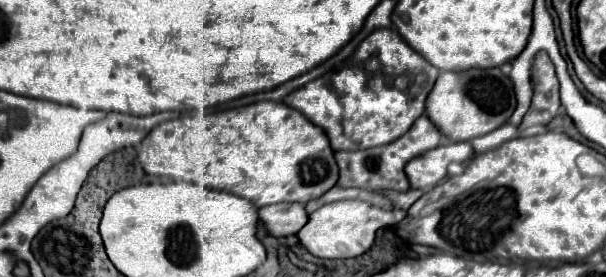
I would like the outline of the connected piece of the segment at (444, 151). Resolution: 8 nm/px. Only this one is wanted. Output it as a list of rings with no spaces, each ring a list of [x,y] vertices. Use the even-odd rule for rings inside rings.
[[[449,142],[431,152],[425,152],[421,156],[413,158],[405,166],[411,188],[425,190],[425,188],[437,186],[445,178],[447,166],[451,162],[461,162],[461,164],[469,162],[473,154],[475,154],[475,150],[469,142]]]

